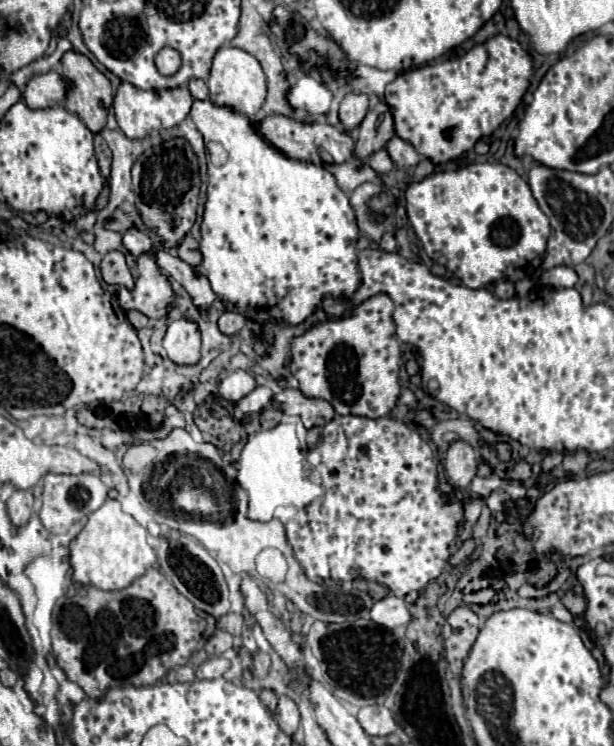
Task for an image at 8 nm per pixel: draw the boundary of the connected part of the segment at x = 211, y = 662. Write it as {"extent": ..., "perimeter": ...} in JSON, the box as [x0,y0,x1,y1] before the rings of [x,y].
{"extent":[195,658,231,678],"perimeter":[[[209,658],[195,668],[195,674],[197,678],[217,678],[217,676],[223,676],[229,666],[231,662],[225,658]]]}

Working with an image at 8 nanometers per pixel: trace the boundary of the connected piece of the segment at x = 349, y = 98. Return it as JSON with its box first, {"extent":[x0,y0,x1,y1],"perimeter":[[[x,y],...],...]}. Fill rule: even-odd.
{"extent":[339,92,369,128],"perimeter":[[[349,92],[339,108],[339,118],[345,128],[355,128],[365,118],[369,108],[369,96],[365,92]]]}

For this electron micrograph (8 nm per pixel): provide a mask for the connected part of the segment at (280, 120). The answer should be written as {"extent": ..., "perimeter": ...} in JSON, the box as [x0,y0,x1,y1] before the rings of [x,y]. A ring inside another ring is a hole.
{"extent":[259,116,355,166],"perimeter":[[[267,116],[265,120],[259,122],[259,132],[267,138],[267,142],[271,142],[277,150],[283,150],[283,154],[287,154],[289,158],[315,162],[317,166],[323,162],[325,164],[347,162],[353,158],[355,150],[355,140],[349,134],[339,132],[337,128],[323,122],[299,122],[285,116]]]}

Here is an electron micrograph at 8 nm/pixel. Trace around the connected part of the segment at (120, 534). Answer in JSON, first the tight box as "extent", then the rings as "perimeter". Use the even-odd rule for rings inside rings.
{"extent":[71,498,157,590],"perimeter":[[[107,498],[105,504],[87,518],[85,526],[71,542],[73,580],[99,590],[123,590],[143,576],[147,568],[155,566],[155,562],[157,556],[147,542],[147,530],[139,526],[133,516],[125,514],[121,504],[113,498]]]}

